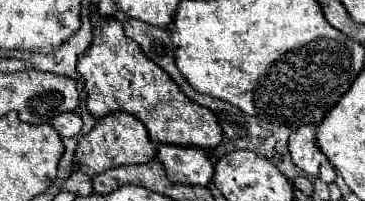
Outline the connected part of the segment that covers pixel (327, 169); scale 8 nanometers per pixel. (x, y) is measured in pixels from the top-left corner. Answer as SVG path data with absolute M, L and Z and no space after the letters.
M302 125L290 133L288 149L294 165L298 165L310 177L316 177L326 183L334 183L336 171L330 161L316 147L316 129L314 125Z

